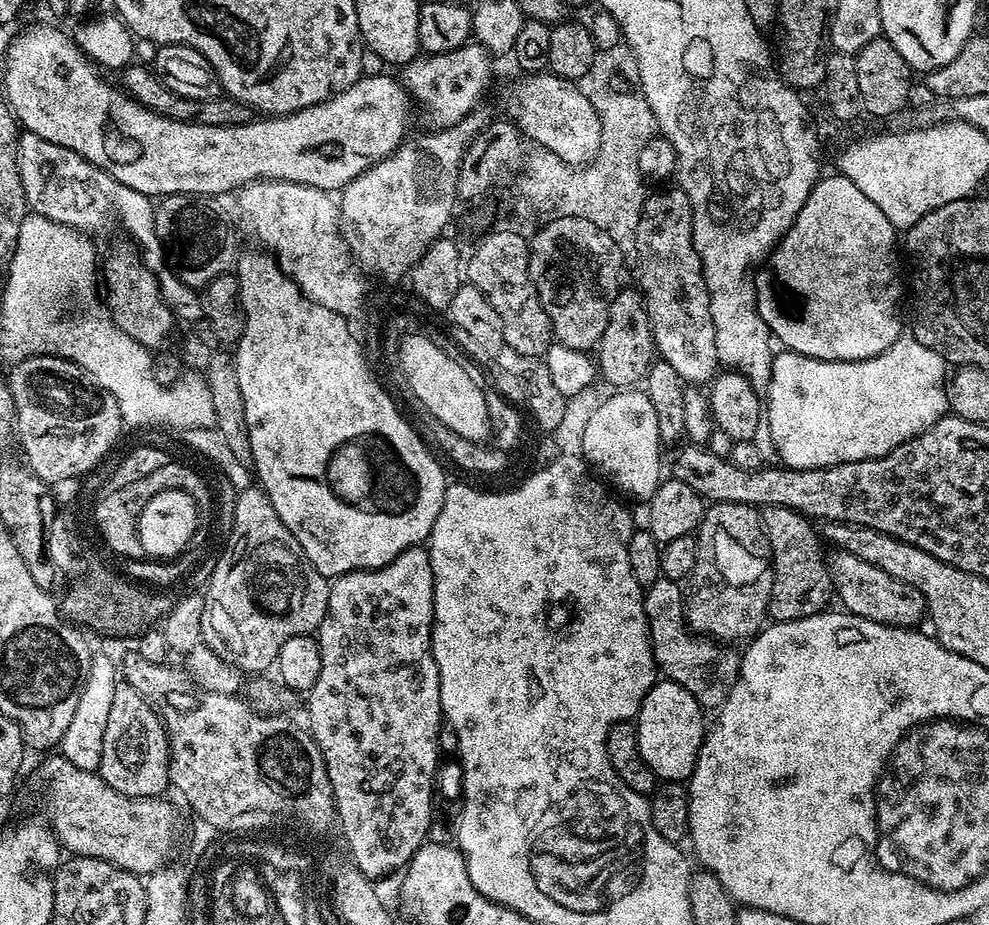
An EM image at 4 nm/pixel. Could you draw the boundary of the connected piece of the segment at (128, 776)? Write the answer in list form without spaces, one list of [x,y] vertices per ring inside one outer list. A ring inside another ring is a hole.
[[[117,683],[110,718],[106,718],[106,734],[102,737],[102,762],[98,769],[102,779],[114,786],[118,794],[163,797],[170,788],[168,758],[168,731],[156,709],[134,686]]]

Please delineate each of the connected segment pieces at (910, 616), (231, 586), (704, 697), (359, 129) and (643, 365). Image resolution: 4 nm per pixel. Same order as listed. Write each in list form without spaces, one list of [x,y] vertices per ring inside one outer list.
[[[843,550],[833,551],[833,556],[827,561],[828,571],[832,574],[832,586],[835,595],[840,595],[843,611],[873,620],[879,624],[889,624],[895,628],[915,629],[920,619],[925,619],[926,605],[924,595],[903,584],[898,578],[886,574],[878,566],[870,562],[862,562],[854,554]]]
[[[245,487],[236,497],[234,514],[236,530],[232,544],[220,564],[214,566],[210,584],[202,592],[204,609],[200,638],[225,660],[234,662],[241,673],[264,672],[275,665],[278,650],[282,650],[286,638],[307,636],[319,629],[326,614],[330,580],[314,567],[310,558],[306,558],[302,546],[298,546],[298,538],[286,530],[263,488]]]
[[[661,578],[647,585],[644,588],[644,609],[657,669],[667,679],[690,690],[690,694],[694,694],[701,708],[718,710],[722,707],[730,694],[736,675],[740,672],[741,653],[732,649],[735,647],[725,646],[707,635],[693,632],[688,627],[679,583]]]
[[[36,24],[8,44],[3,95],[23,131],[33,132],[47,142],[76,151],[118,182],[151,198],[181,194],[212,198],[208,196],[220,196],[223,192],[232,194],[256,180],[285,180],[332,194],[343,190],[354,178],[396,151],[409,135],[408,118],[414,112],[413,101],[401,81],[399,84],[391,80],[388,74],[361,75],[354,86],[300,112],[253,118],[247,124],[210,126],[160,116],[133,100],[123,87],[116,85],[115,88],[110,81],[103,80],[100,74],[101,69],[85,56],[69,33],[67,36],[52,24]]]
[[[619,289],[612,299],[606,330],[596,347],[596,370],[616,390],[633,387],[647,375],[654,359],[652,327],[643,295],[637,290]]]

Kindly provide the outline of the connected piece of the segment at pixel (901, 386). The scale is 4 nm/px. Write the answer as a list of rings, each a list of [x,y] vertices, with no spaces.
[[[901,334],[885,352],[869,360],[815,360],[813,356],[800,356],[797,352],[777,351],[772,357],[772,377],[766,389],[766,419],[770,426],[772,441],[776,447],[776,456],[779,459],[784,459],[781,461],[790,468],[829,468],[835,464],[885,456],[890,450],[902,446],[902,442],[922,434],[927,428],[934,426],[934,422],[949,415],[946,383],[949,376],[950,368],[944,359],[934,350],[930,350],[930,346],[918,342],[916,337],[911,334]]]

